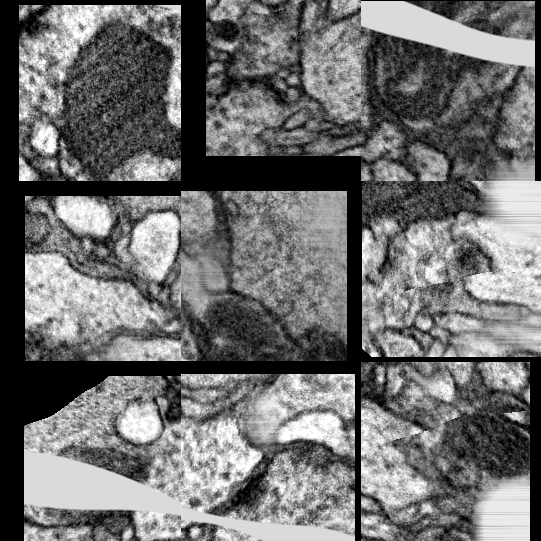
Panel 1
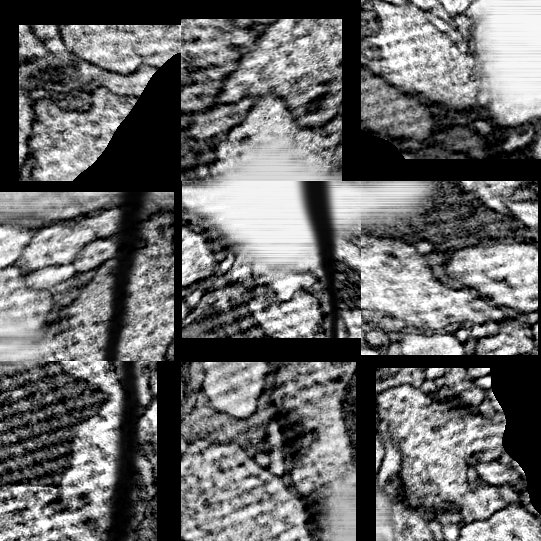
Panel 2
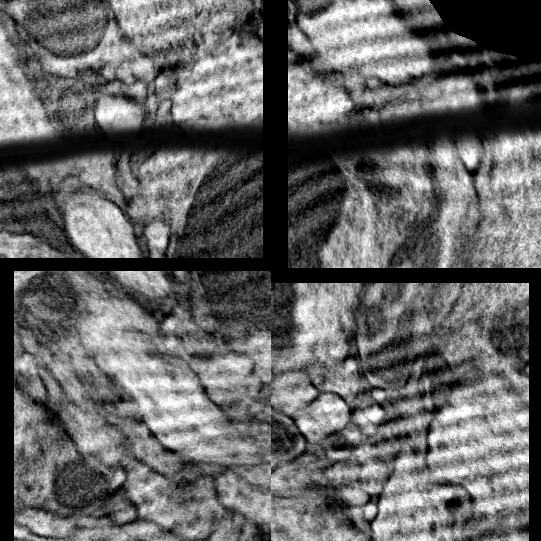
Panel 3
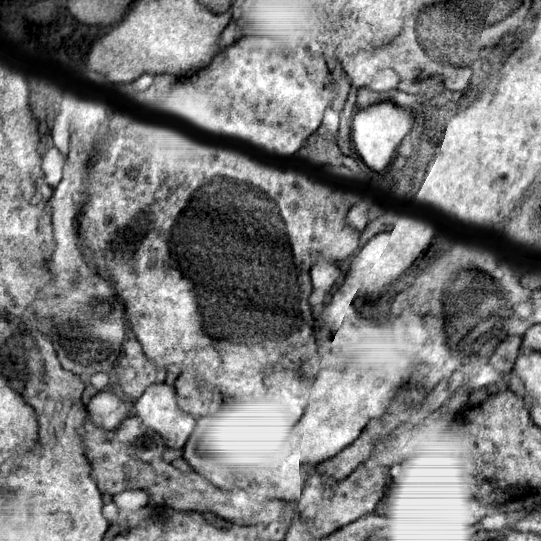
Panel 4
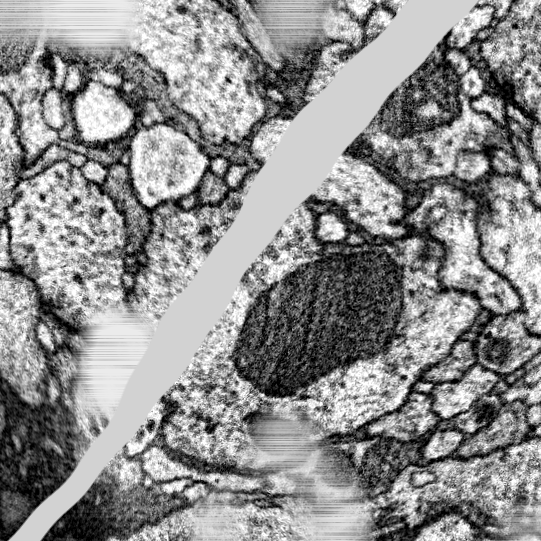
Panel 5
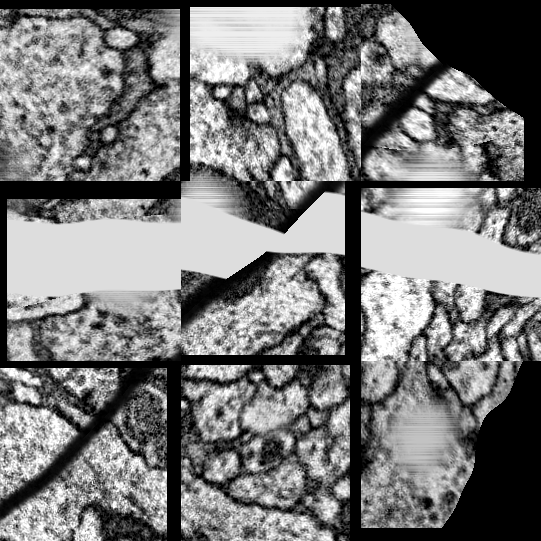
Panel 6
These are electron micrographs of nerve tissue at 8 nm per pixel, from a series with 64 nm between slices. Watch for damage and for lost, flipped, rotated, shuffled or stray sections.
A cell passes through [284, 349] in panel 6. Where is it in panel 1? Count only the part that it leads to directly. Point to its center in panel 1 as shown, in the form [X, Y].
[499, 368]

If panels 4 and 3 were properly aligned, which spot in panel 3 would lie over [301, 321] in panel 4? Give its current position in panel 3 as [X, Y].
[202, 305]

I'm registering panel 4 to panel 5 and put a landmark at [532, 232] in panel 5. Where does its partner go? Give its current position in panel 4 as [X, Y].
[338, 426]

